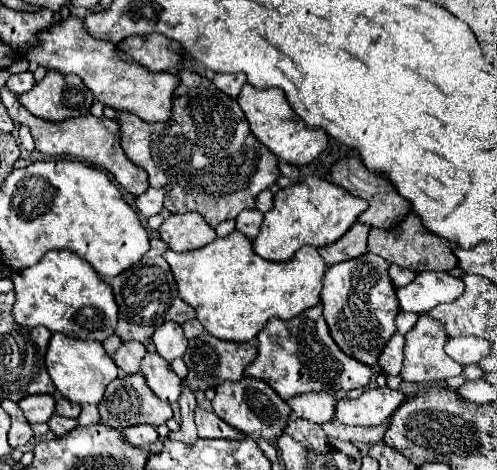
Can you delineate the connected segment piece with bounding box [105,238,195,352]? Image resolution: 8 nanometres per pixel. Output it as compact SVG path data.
M153 238L149 252L143 254L139 264L129 266L121 274L105 280L107 284L111 284L113 294L115 294L115 302L119 306L119 322L117 322L115 334L121 338L121 342L137 340L137 342L145 344L145 348L151 352L155 350L151 336L165 320L173 320L177 324L183 324L185 320L195 318L193 308L189 308L177 294L177 286L175 286L171 268L163 260L165 250L167 250L167 246L159 238Z

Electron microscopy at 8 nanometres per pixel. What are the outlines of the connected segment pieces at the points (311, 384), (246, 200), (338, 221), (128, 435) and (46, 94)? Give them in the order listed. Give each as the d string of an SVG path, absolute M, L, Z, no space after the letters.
M317 304L293 320L269 320L257 334L259 356L245 368L245 376L265 380L283 400L305 392L349 392L367 388L371 368L345 356L333 338L323 318L323 306Z
M179 70L179 88L173 94L169 122L149 124L129 112L119 112L121 146L129 160L149 174L151 188L165 190L165 208L171 214L199 212L211 226L233 220L245 208L255 208L259 192L279 178L279 160L249 130L235 98L225 96L211 80Z
M311 176L275 194L273 208L263 218L261 232L253 242L253 250L265 260L285 262L293 258L293 254L307 244L321 248L339 240L353 226L353 222L365 208L369 208L367 200L361 200L345 192L341 186L329 180Z
M129 426L123 430L123 436L127 442L131 442L133 446L139 446L139 444L151 444L151 442L157 442L157 432L153 426Z
M49 72L31 92L19 96L19 100L31 114L59 122L89 114L93 94L77 76Z

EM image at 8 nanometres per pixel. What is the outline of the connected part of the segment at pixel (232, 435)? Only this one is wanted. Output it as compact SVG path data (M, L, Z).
M201 406L195 408L195 424L197 424L197 432L201 438L227 438L227 440L243 440L247 436L241 436L241 432L237 432L235 428L229 428L213 410L205 410Z

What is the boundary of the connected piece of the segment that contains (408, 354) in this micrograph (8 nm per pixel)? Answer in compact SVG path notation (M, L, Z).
M421 314L417 324L405 334L405 360L403 360L403 370L401 370L401 378L407 382L435 382L435 380L445 380L451 376L459 376L463 374L463 366L457 364L455 360L451 360L443 346L447 342L447 334L445 328L439 320L433 320L427 314Z

